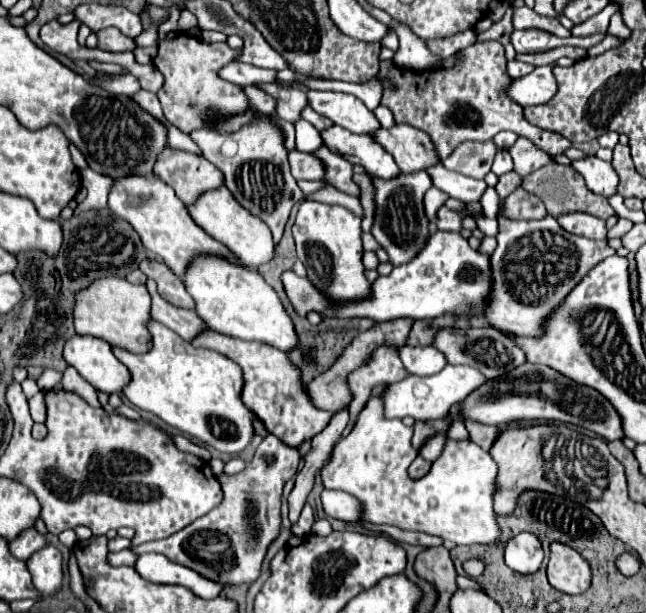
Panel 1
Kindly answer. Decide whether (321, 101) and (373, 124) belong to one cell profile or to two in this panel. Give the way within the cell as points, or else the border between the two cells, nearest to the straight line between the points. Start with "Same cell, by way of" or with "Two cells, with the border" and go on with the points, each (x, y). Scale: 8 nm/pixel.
Same cell, by way of (335, 98)

